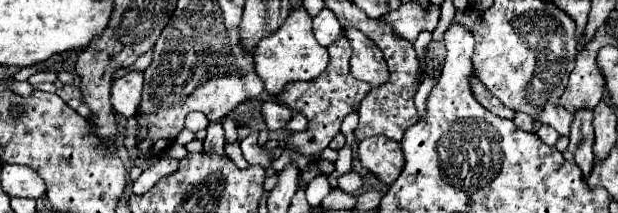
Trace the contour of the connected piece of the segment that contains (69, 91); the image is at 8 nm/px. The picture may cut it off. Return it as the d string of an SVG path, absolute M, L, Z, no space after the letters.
M65 85L62 88L56 89L56 94L60 96L66 103L73 98L82 100L80 89L76 86Z

